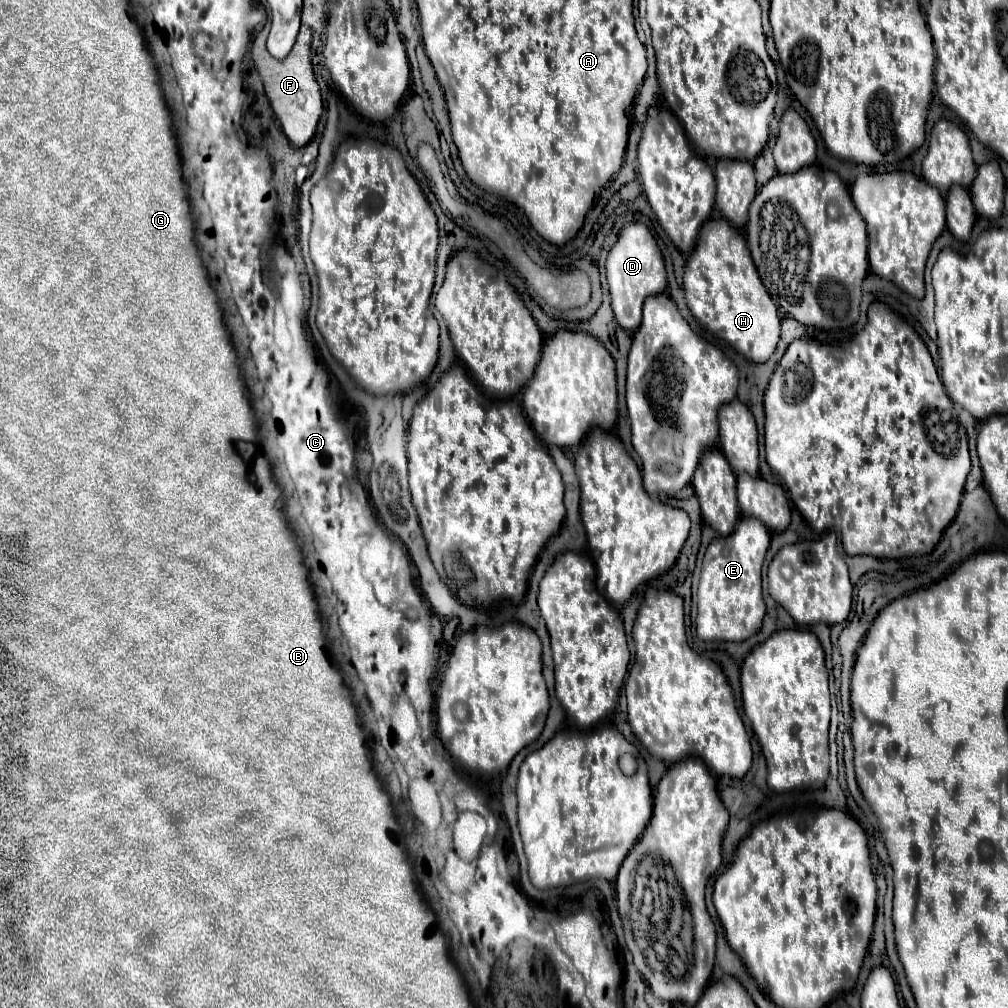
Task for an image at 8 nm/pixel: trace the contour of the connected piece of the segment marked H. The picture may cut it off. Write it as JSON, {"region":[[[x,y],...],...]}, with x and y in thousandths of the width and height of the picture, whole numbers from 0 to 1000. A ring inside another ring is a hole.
{"region":[[[706,215],[696,223],[692,243],[679,265],[679,291],[683,307],[696,324],[722,338],[748,360],[764,356],[774,338],[772,307],[758,283],[754,283],[740,237],[718,215]]]}

